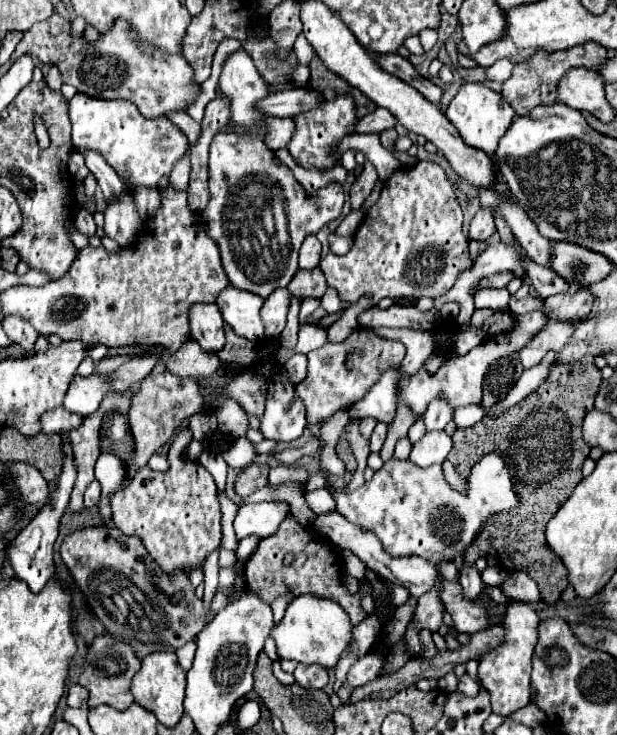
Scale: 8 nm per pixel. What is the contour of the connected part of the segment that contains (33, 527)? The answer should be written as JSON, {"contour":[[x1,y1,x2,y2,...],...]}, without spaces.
{"contour":[[65,435,65,439,63,439,63,443,65,443,63,451,67,453,67,457,65,457,65,467,63,467,63,471,61,471,61,475,59,475,59,485,57,485,57,489,53,491,51,505,45,507,45,509,41,509,41,511,37,513,37,517,35,517,13,541,9,541,7,547,5,547,7,561,9,561,9,565,13,567,15,577,19,577,21,581,25,581,25,583,31,587,31,591,41,591,41,589,45,587,45,583,47,583,47,581,53,577,53,573,55,573,55,565,53,565,53,543,55,543,55,539,57,539,57,535,59,535,59,519,61,519,61,515,65,513,65,507,67,507,67,503,69,503,71,489,73,489,73,485,75,485,75,477,77,477,77,471,75,471,75,467,73,467,73,449,71,449,71,445,69,445,67,435]]}

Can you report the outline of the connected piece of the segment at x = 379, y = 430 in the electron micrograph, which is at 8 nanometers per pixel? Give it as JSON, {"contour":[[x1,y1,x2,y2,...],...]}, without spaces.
{"contour":[[379,421,373,429,373,435,371,435,371,451,381,451,383,447,383,441,385,441,385,435,387,435,387,425,383,421]]}

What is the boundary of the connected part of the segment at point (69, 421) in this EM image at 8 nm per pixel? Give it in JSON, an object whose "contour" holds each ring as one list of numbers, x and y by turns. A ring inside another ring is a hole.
{"contour":[[57,407,55,411,47,411,39,419,39,425,41,425,43,433,53,433,53,431,65,433,65,431,71,431,71,429,79,427,79,423,81,423,81,417,65,411,63,407]]}

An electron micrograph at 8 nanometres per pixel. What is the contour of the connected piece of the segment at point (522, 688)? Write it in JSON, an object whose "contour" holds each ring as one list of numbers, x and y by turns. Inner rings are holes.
{"contour":[[513,601,507,607,503,627,505,627,505,643,497,647,495,651,483,655,479,659,479,677,487,691,491,693,491,705,493,711,499,715,509,715,517,709,523,709,529,705,529,677,531,677,531,655,535,649,535,639,537,639,537,625,539,617,533,611,529,603,523,601]]}

